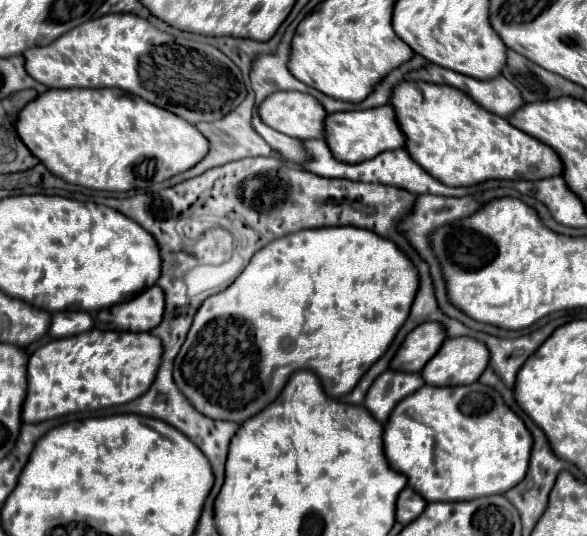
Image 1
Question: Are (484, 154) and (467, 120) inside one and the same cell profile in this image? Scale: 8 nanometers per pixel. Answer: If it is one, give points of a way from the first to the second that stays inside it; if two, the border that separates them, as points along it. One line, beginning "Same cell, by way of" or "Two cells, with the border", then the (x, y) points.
Same cell, by way of (486, 132)

